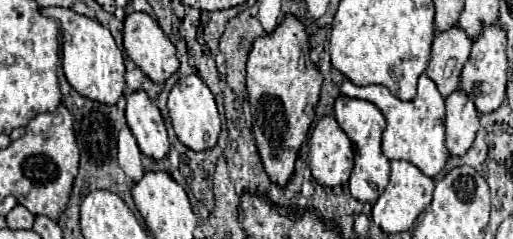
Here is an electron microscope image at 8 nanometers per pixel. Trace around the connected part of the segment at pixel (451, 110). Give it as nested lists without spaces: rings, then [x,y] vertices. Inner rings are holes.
[[[456,90],[446,98],[446,148],[450,156],[464,156],[478,132],[478,112],[474,102]]]

